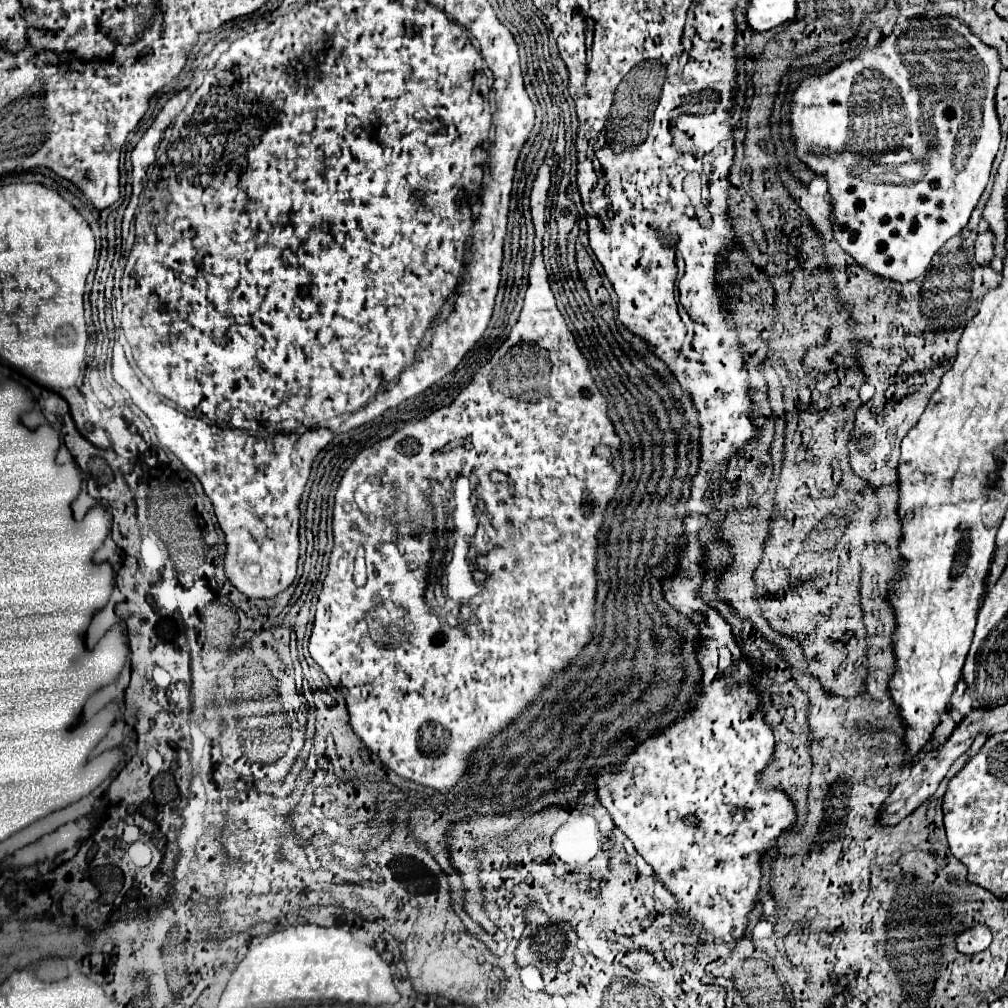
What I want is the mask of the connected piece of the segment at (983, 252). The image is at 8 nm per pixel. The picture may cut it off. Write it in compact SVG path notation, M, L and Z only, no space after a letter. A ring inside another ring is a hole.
M989 230L979 232L975 240L975 260L979 266L987 266L993 258L993 234Z

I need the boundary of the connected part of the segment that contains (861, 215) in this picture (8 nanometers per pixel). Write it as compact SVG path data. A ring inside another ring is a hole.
M907 24L907 30L905 28L893 30L889 36L883 36L877 46L865 46L855 58L843 60L833 70L827 70L821 74L805 74L789 102L789 122L791 122L791 138L795 142L795 154L813 174L821 174L829 182L835 240L849 256L853 256L855 264L865 268L869 274L883 278L883 280L901 282L901 284L911 282L917 276L921 276L927 270L927 266L931 264L931 258L937 254L937 250L967 226L969 216L971 216L973 208L977 206L977 200L989 182L991 164L997 156L999 142L1001 142L1001 128L999 128L1001 124L999 124L999 116L997 116L997 108L995 108L995 90L999 84L999 74L1003 70L999 52L995 48L987 46L985 42L981 42L969 30L921 30L921 32L915 30L913 32L909 28L913 28L913 26ZM923 72L937 74L935 86L931 86L937 92L925 94ZM951 88L973 88L973 102L953 98Z

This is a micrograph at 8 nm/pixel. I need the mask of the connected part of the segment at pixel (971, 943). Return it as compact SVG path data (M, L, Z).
M975 924L971 928L965 928L961 934L955 936L957 952L967 956L983 952L989 944L991 944L991 932L985 924Z

